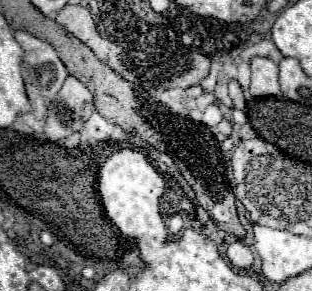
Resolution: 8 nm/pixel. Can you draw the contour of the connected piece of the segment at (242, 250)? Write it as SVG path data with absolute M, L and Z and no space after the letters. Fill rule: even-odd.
M233 241L227 247L227 257L233 263L233 267L237 267L237 269L249 269L253 263L253 253L243 241Z

